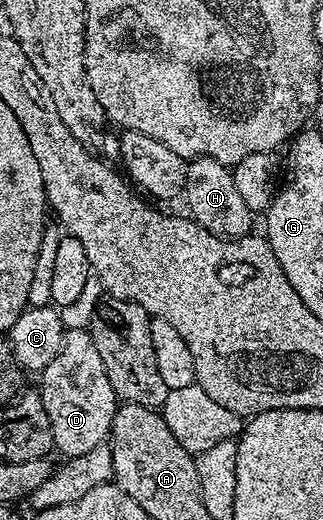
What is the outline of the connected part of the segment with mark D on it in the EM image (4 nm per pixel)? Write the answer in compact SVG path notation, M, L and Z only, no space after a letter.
M88 329L67 330L62 351L43 369L39 377L38 392L46 407L46 415L50 415L52 444L57 454L65 453L65 458L68 459L81 457L109 440L114 415L118 408L118 398L114 387L110 387L110 379L106 375L106 363L102 363L102 355L98 355L98 347Z

